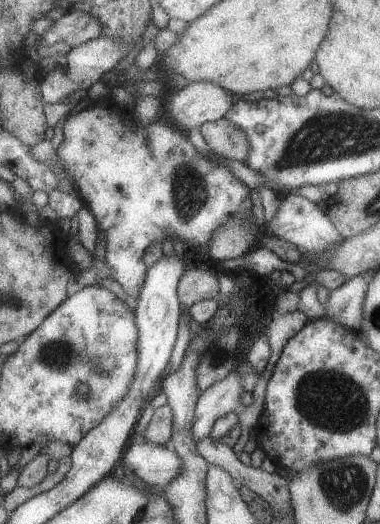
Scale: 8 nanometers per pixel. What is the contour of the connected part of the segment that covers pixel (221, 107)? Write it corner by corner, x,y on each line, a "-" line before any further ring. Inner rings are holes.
190,82
184,89
169,92
164,98
167,116
189,132
190,128
224,118
232,108
232,92
214,82

